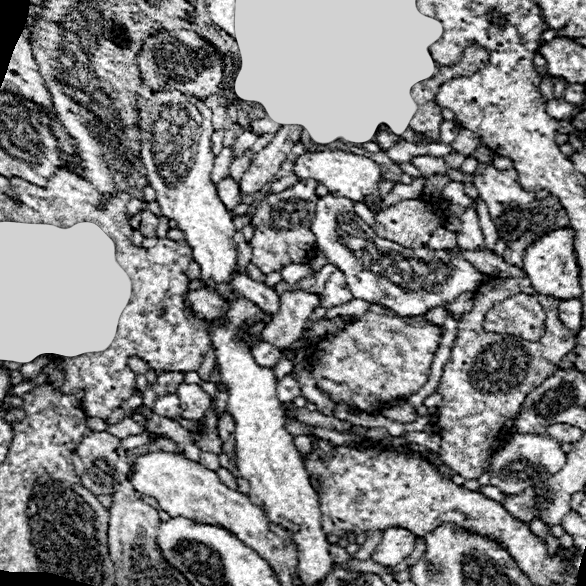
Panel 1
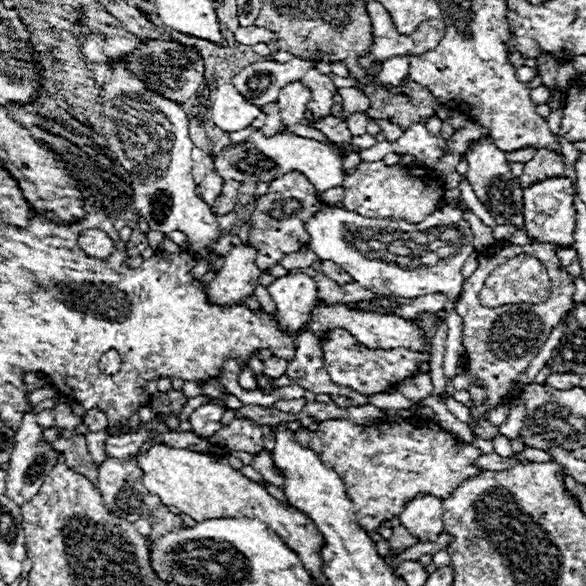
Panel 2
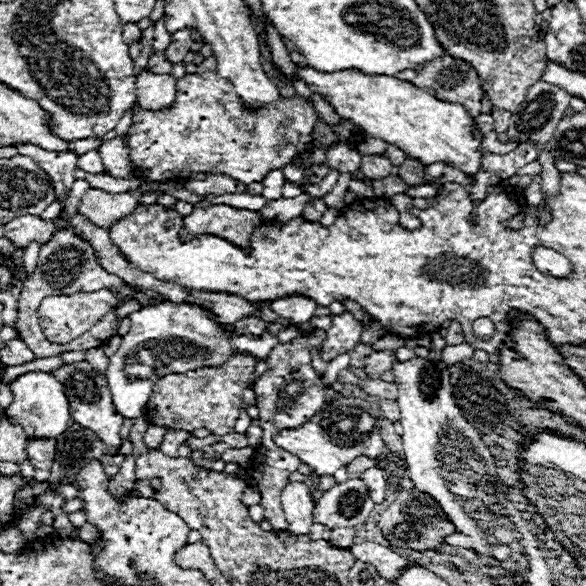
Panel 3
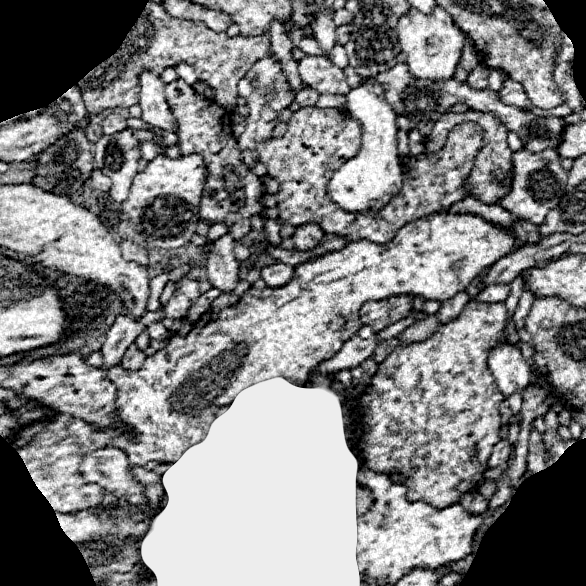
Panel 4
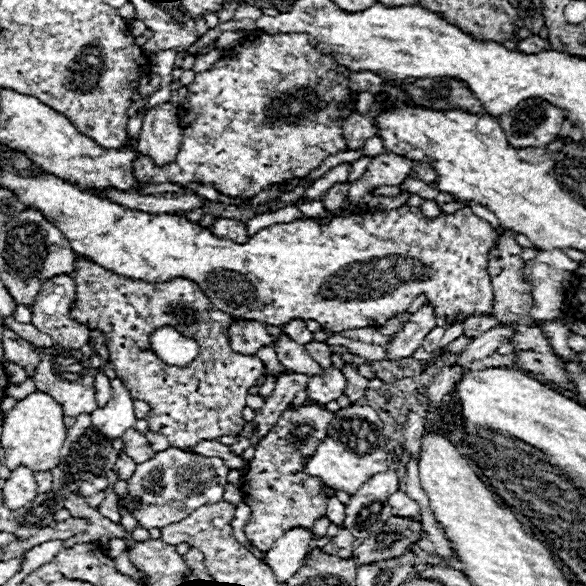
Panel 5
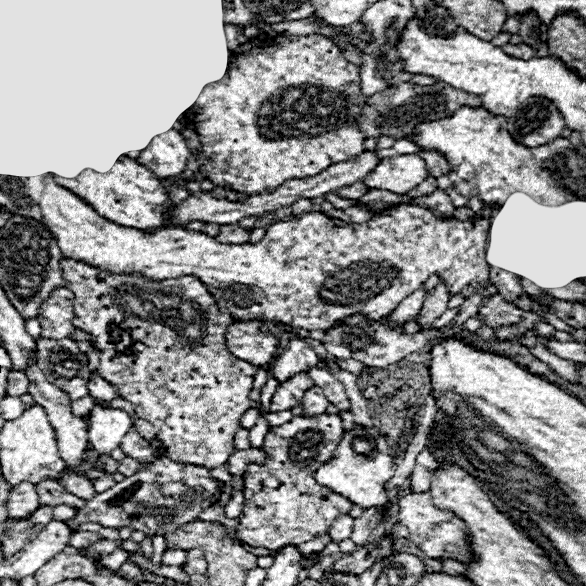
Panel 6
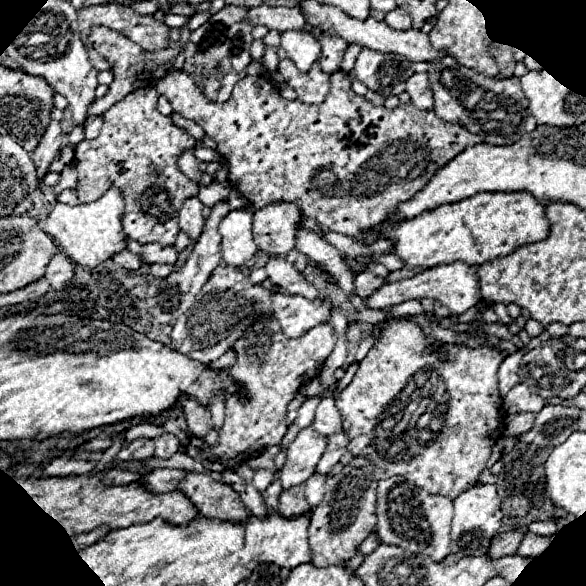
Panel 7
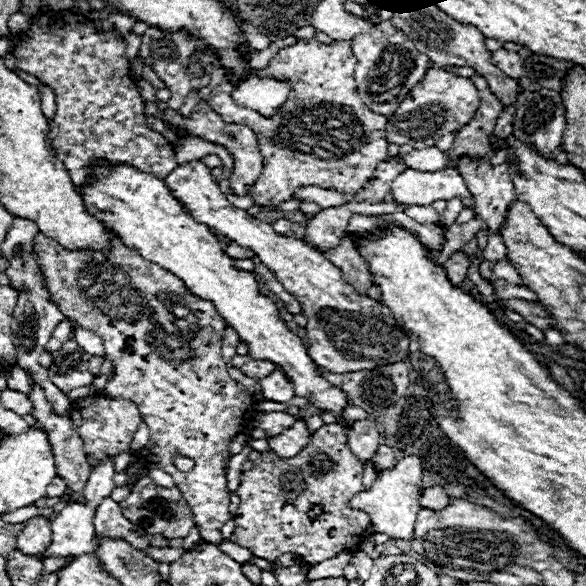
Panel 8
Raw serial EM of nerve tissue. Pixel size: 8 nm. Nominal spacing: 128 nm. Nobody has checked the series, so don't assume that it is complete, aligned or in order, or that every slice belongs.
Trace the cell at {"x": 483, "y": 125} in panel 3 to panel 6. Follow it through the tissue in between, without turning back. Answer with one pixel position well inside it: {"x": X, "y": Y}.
{"x": 537, "y": 123}

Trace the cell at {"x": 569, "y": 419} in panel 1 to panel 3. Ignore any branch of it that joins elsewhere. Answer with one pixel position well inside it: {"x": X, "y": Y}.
{"x": 0, "y": 268}

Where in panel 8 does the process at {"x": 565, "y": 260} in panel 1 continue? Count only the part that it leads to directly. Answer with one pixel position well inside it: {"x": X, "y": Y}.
{"x": 19, "y": 472}

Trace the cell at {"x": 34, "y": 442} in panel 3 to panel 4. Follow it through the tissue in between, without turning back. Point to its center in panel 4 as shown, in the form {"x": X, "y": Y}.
{"x": 398, "y": 5}

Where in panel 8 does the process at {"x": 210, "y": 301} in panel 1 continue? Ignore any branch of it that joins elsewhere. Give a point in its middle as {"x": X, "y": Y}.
{"x": 288, "y": 444}

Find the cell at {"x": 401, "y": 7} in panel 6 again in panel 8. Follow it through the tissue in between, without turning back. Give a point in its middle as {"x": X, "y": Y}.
{"x": 388, "y": 67}

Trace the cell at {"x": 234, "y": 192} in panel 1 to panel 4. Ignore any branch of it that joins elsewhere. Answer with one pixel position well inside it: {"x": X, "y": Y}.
{"x": 131, "y": 252}

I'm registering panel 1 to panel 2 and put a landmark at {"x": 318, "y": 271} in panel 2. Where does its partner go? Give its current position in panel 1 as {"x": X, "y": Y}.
{"x": 321, "y": 275}

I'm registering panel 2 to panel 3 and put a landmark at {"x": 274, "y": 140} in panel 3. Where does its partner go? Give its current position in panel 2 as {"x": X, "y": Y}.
{"x": 304, "y": 447}

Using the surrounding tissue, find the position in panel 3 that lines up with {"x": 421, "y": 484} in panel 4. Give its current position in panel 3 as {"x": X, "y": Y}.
{"x": 299, "y": 63}

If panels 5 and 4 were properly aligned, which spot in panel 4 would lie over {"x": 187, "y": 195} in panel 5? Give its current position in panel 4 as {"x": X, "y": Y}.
{"x": 436, "y": 312}

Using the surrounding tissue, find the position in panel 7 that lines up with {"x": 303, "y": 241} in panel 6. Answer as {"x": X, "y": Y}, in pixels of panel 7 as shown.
{"x": 326, "y": 334}

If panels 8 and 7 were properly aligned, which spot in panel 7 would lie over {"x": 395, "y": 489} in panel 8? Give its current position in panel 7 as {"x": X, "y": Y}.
{"x": 78, "y": 242}

